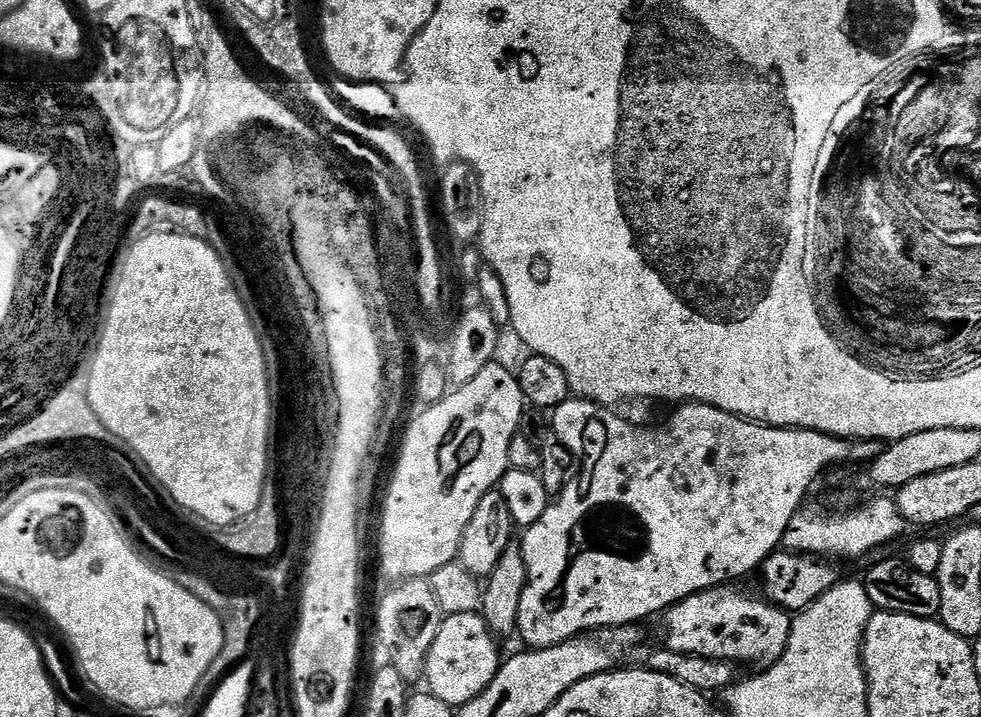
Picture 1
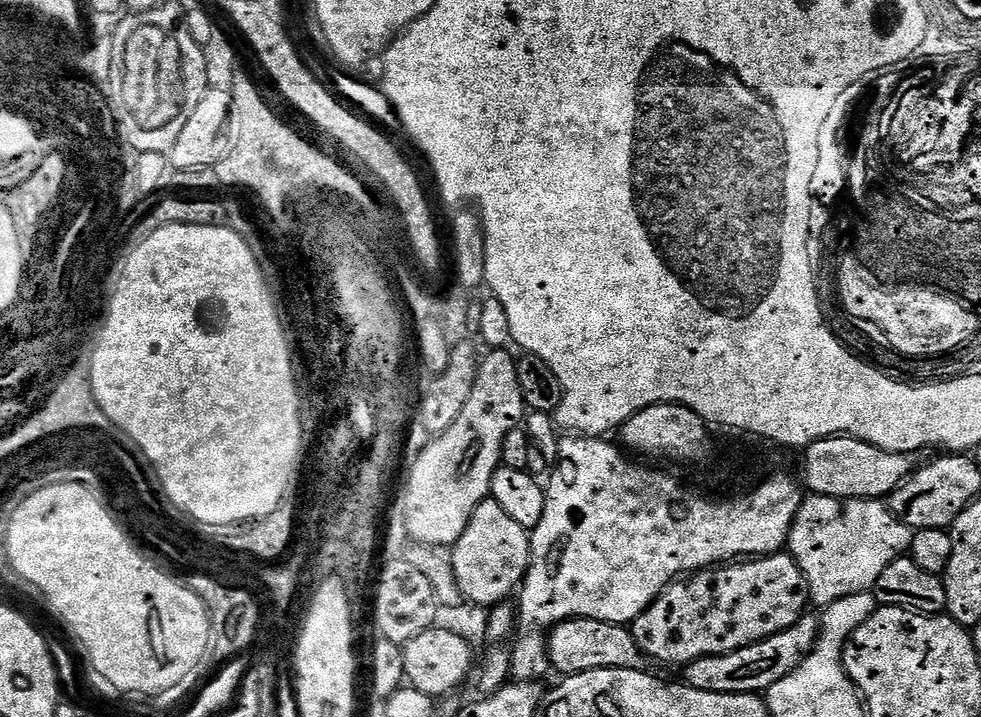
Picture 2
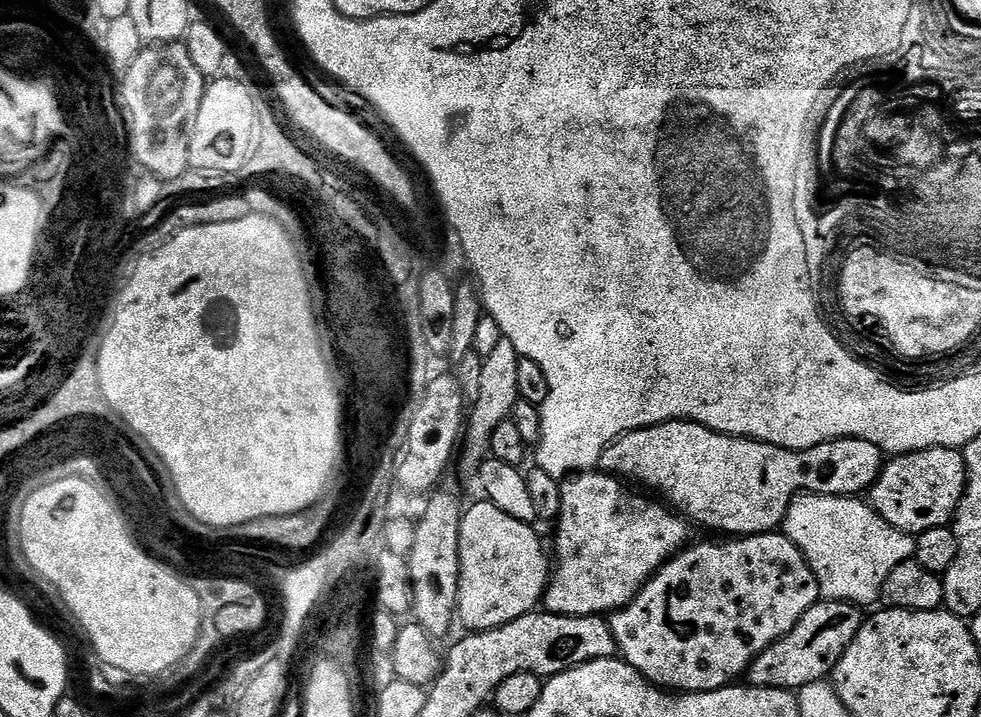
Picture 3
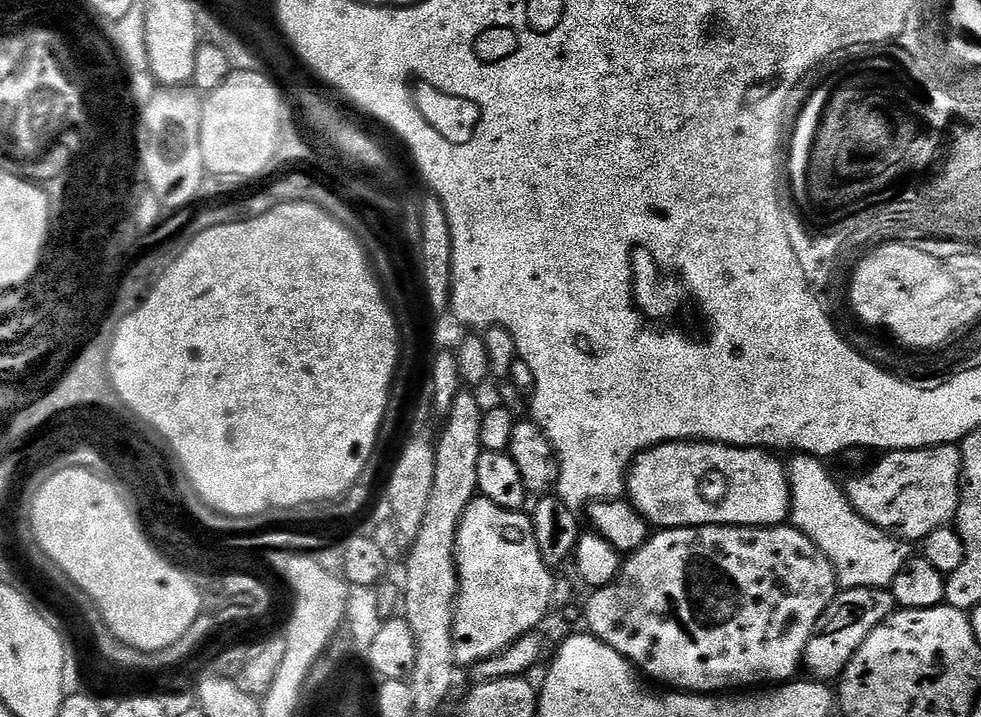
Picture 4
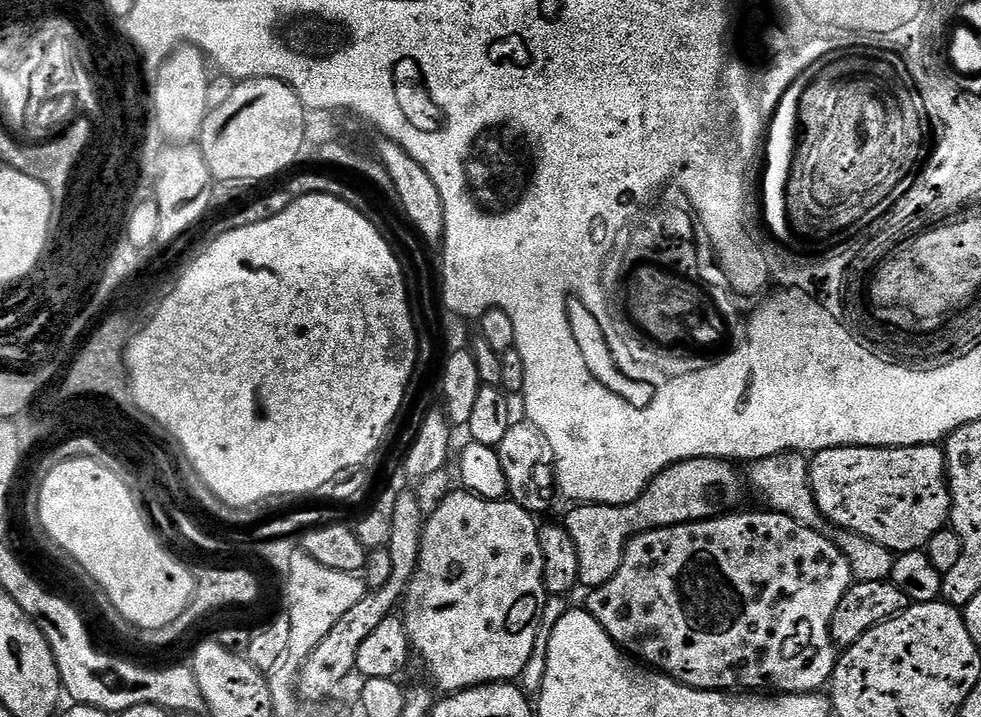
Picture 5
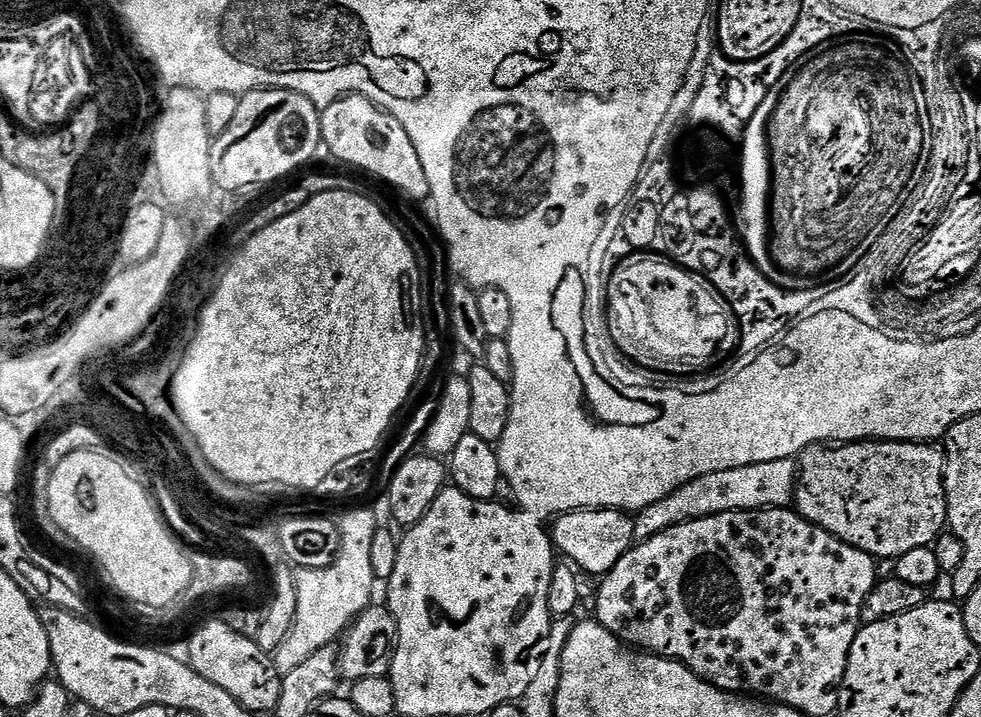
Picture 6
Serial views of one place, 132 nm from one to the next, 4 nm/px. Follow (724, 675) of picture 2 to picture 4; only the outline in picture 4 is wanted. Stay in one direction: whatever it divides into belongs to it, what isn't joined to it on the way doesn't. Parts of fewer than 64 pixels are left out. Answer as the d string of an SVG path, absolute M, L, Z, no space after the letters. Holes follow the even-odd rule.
M846 588L837 591L806 642L803 671L817 682L839 681L862 642L866 642L872 631L897 608L896 600L887 588Z

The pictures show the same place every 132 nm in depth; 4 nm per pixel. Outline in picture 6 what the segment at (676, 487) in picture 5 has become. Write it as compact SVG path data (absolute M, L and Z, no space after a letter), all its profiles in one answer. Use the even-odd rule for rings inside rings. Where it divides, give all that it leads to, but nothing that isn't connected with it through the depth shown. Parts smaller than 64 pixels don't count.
M594 508L566 512L555 517L550 535L557 553L581 573L589 572L595 578L603 577L634 547L635 519L627 512L615 508ZM584 571L584 572L583 572Z

